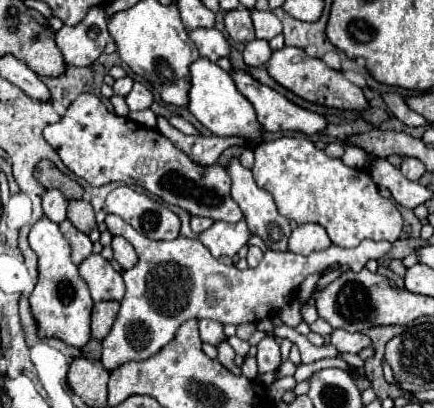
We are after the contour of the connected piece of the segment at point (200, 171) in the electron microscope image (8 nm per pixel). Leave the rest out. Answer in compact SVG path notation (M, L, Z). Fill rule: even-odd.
M91 93L79 95L67 107L67 113L59 123L45 127L43 137L57 151L65 167L85 179L91 187L101 187L111 181L139 185L161 197L165 203L185 209L189 215L227 223L243 219L239 205L229 195L231 179L219 163L209 167L197 165L157 129L117 117L99 97Z

